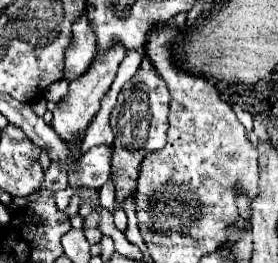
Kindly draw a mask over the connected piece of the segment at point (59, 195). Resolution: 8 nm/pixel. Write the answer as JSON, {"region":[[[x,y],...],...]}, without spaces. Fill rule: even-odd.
{"region":[[[68,186],[64,190],[60,190],[55,194],[56,206],[60,211],[64,211],[68,205],[71,197],[78,194],[78,190],[71,186]]]}

